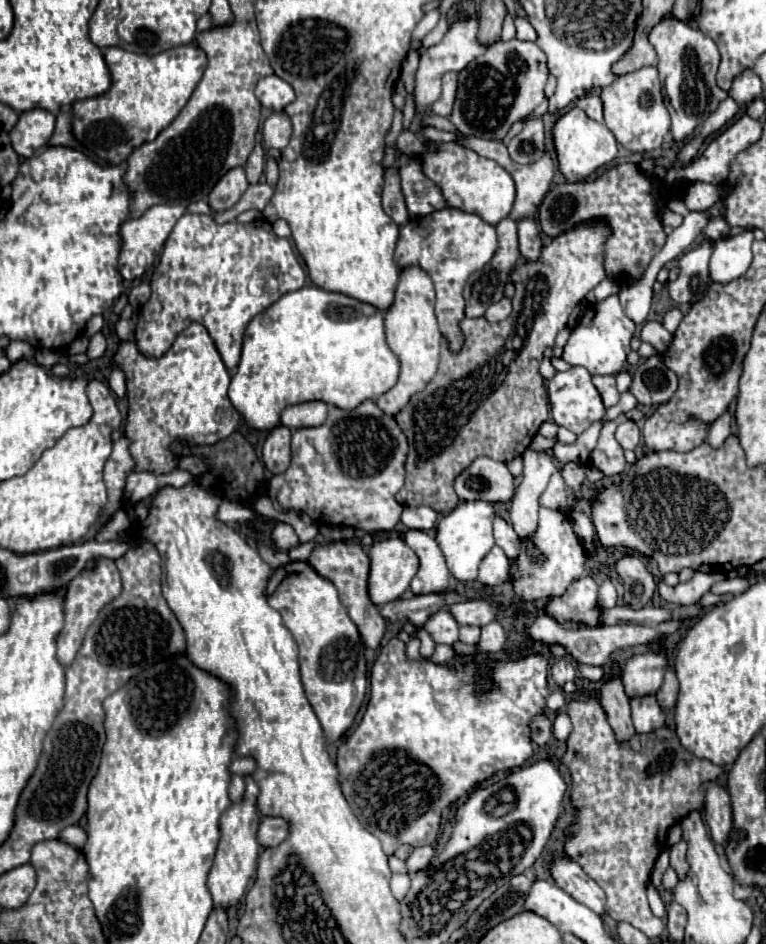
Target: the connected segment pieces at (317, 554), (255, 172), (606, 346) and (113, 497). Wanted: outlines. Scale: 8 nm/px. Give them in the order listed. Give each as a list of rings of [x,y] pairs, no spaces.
[[[330,541],[326,545],[318,545],[318,547],[314,547],[308,563],[310,563],[310,567],[316,569],[318,575],[322,575],[324,579],[330,579],[334,583],[334,587],[338,587],[338,595],[342,599],[342,605],[348,609],[350,619],[358,627],[358,631],[362,635],[362,643],[366,643],[366,647],[370,647],[370,649],[378,649],[382,635],[386,631],[386,621],[380,615],[378,607],[368,597],[370,561],[368,561],[368,555],[364,553],[364,549],[360,547],[360,543],[356,543],[356,541],[334,543],[334,541]]]
[[[260,131],[257,132],[256,144],[254,147],[254,151],[250,153],[250,157],[248,157],[248,163],[246,163],[246,179],[248,179],[248,183],[258,183],[258,179],[260,179],[260,175],[264,173],[264,161],[266,161],[266,153],[264,153],[264,147],[262,147],[262,134]]]
[[[610,295],[604,301],[592,305],[580,319],[580,323],[570,333],[570,339],[564,347],[562,359],[568,365],[586,367],[592,375],[616,375],[626,365],[626,355],[630,353],[630,337],[636,325],[620,307],[618,295]]]
[[[120,437],[114,443],[114,451],[112,451],[112,455],[110,455],[110,459],[106,461],[106,467],[104,467],[104,483],[108,487],[108,503],[104,507],[104,513],[108,517],[116,509],[120,509],[124,483],[126,483],[126,477],[132,469],[134,469],[134,459],[128,451],[128,439]]]

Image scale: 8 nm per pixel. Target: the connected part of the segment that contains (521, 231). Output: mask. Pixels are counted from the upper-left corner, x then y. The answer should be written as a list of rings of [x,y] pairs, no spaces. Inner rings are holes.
[[[522,219],[518,223],[518,245],[520,245],[520,255],[526,261],[534,261],[542,253],[540,229],[532,219]]]

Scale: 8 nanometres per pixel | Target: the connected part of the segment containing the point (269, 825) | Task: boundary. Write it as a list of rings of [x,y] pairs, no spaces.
[[[264,817],[258,829],[258,841],[262,847],[276,847],[288,835],[290,825],[282,817]]]

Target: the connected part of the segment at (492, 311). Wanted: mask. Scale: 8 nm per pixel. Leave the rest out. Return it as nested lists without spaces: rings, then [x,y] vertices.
[[[504,297],[502,301],[494,303],[494,305],[486,311],[484,317],[486,317],[488,321],[504,321],[504,319],[510,315],[510,311],[512,311],[512,303],[510,303],[508,297]]]

